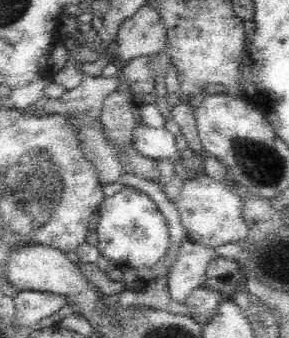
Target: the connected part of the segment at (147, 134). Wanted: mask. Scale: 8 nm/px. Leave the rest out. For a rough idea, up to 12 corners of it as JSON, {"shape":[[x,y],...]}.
{"shape":[[139,124],[135,150],[156,161],[184,158],[175,135],[164,127]]}

